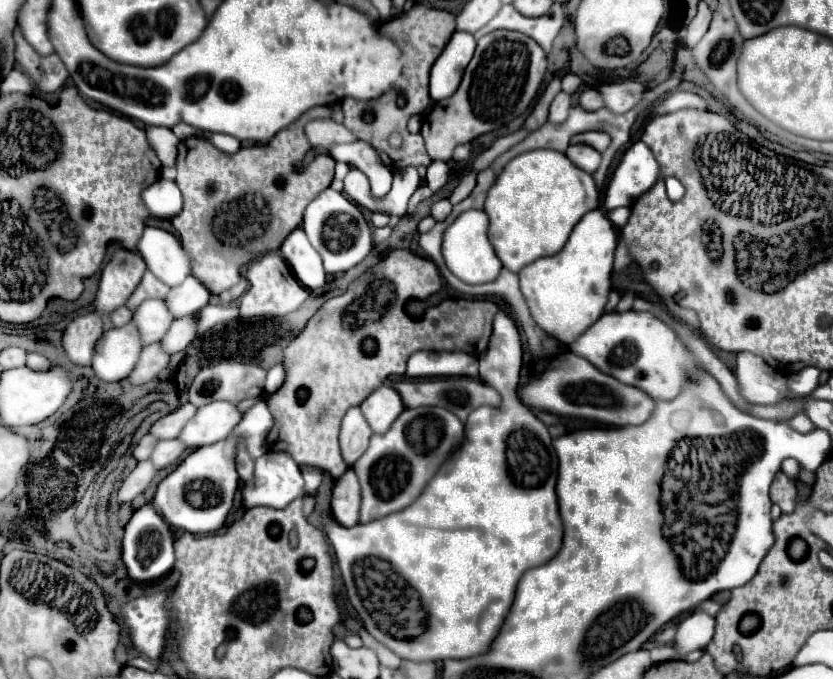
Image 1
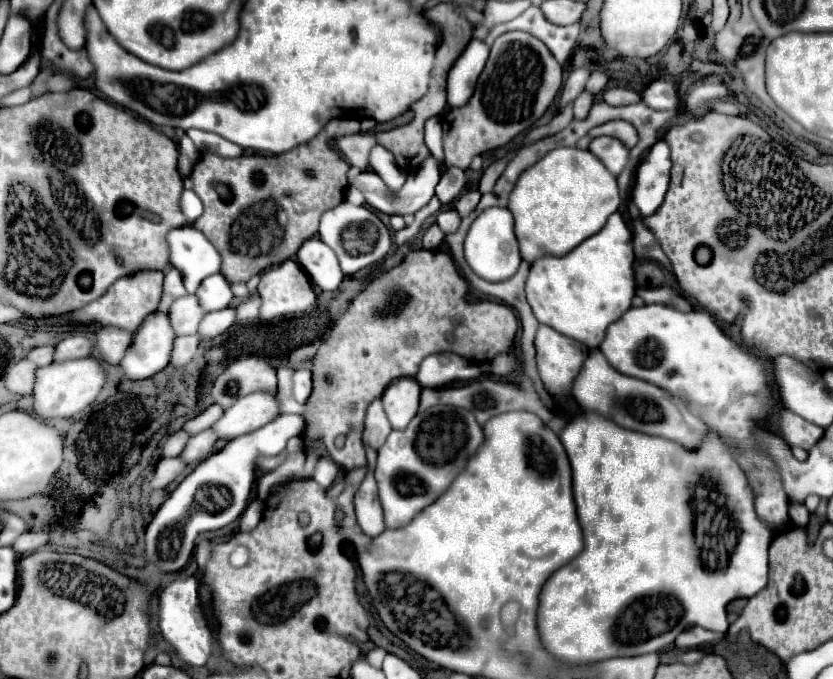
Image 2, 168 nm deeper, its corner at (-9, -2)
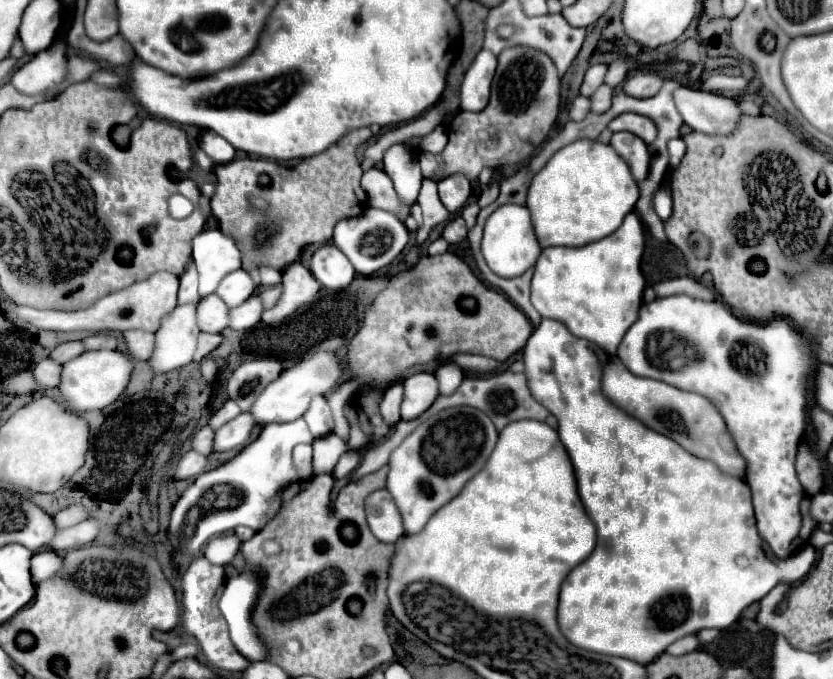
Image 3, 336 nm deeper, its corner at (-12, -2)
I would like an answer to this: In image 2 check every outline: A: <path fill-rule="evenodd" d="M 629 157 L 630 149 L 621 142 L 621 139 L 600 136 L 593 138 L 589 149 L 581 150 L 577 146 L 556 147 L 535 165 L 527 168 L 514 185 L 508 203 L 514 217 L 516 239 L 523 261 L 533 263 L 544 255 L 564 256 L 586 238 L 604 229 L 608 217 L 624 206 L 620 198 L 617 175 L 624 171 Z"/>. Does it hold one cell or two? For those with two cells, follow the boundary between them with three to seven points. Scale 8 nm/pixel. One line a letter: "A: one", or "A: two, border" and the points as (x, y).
A: two, border (589, 148), (606, 168), (616, 175)

